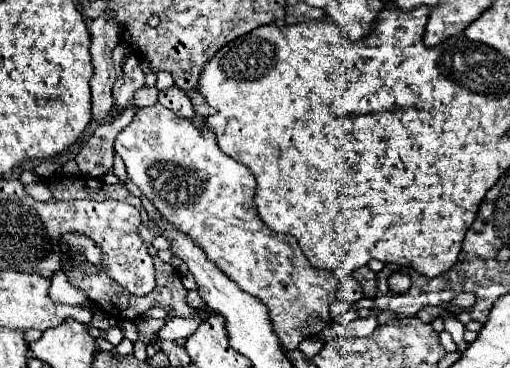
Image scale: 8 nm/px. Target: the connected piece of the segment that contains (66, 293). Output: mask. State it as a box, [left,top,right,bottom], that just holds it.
[51,272,85,304]

